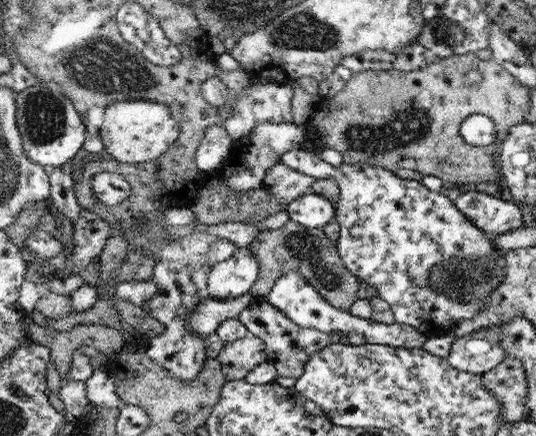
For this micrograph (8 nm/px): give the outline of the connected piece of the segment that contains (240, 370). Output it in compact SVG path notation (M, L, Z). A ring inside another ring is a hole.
M248 334L233 342L228 342L218 354L226 380L244 379L258 364L268 360L266 343L258 335Z

